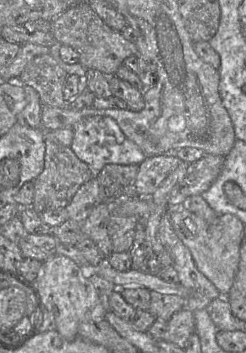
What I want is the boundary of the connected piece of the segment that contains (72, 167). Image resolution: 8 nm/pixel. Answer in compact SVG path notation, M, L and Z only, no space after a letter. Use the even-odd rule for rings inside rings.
M45 131L45 163L43 171L34 179L35 193L32 203L37 213L66 208L78 189L96 174L88 164L80 160L69 146L63 145L53 134Z

